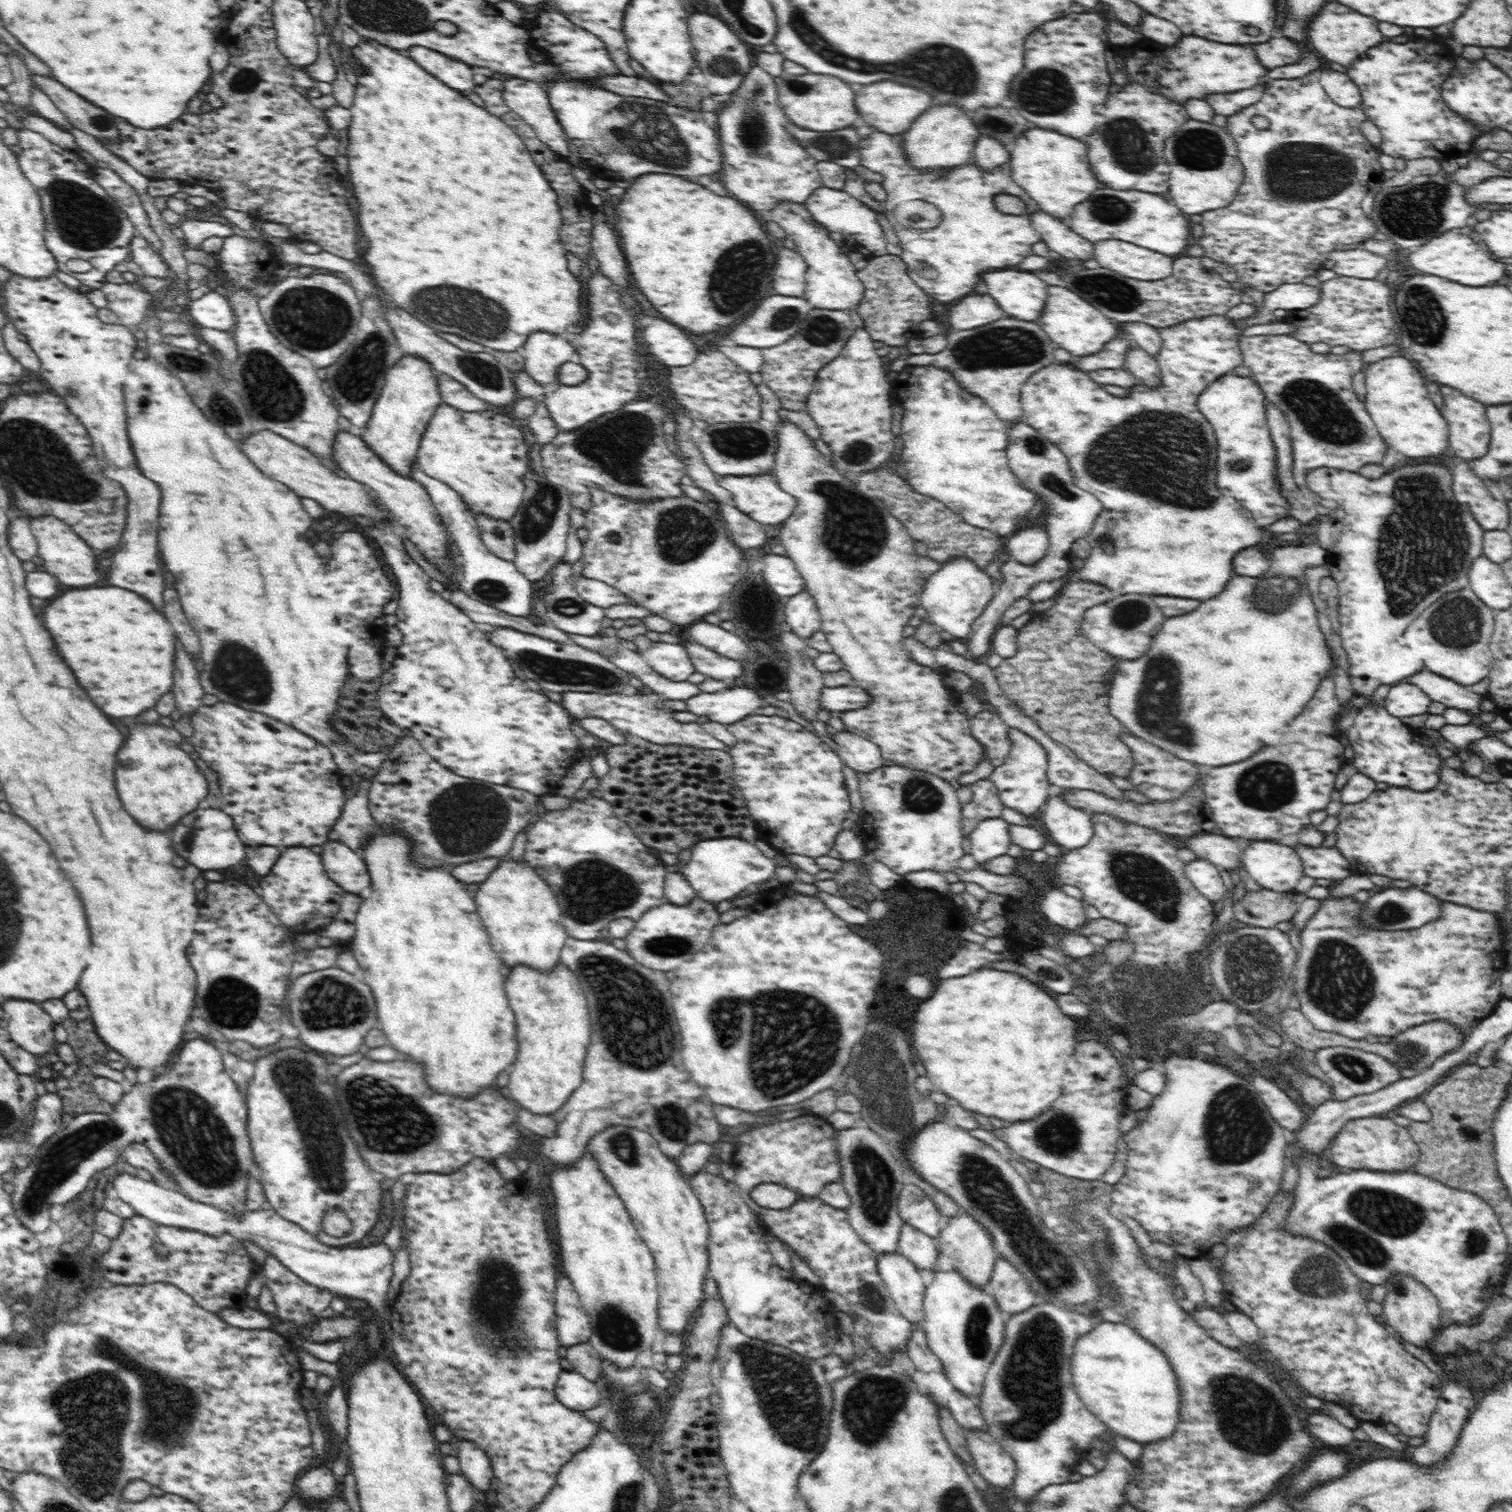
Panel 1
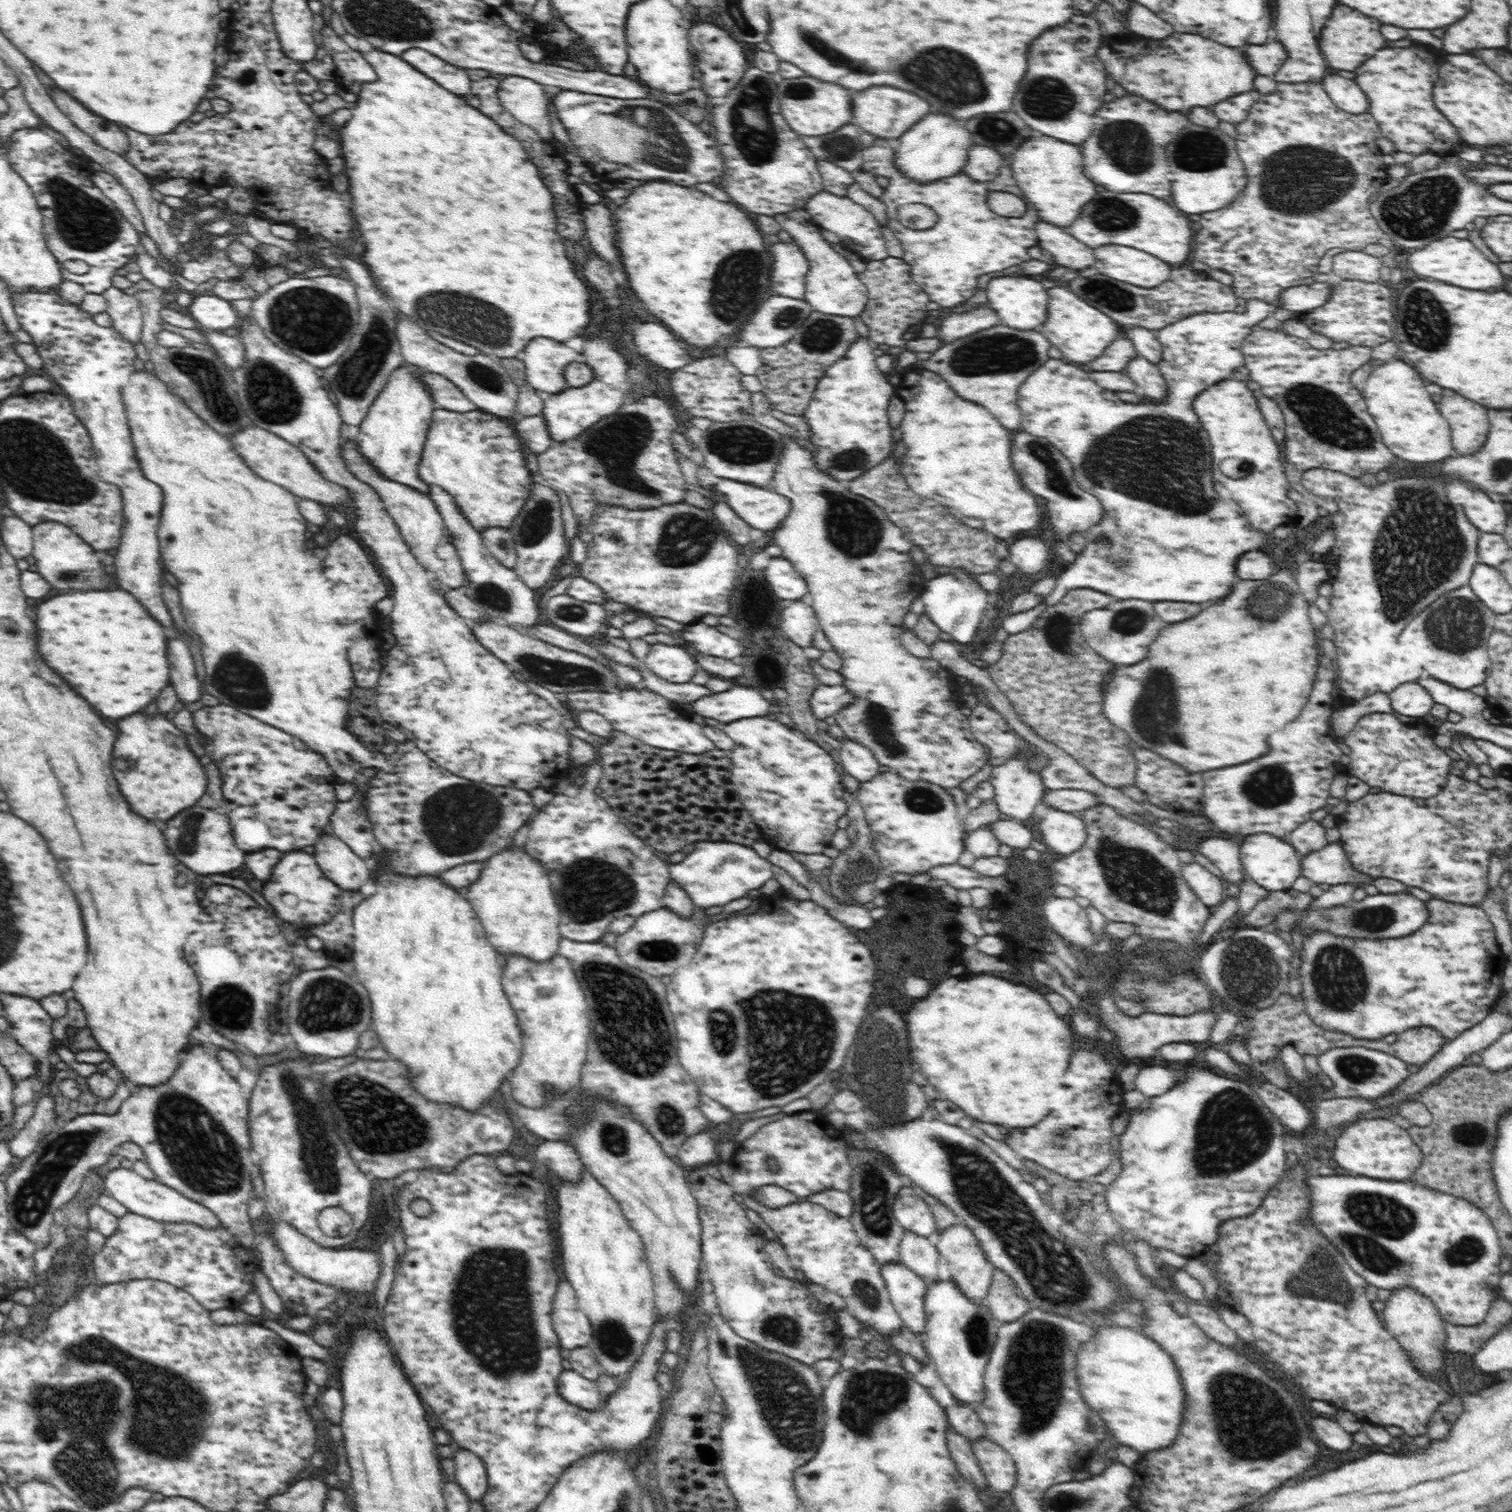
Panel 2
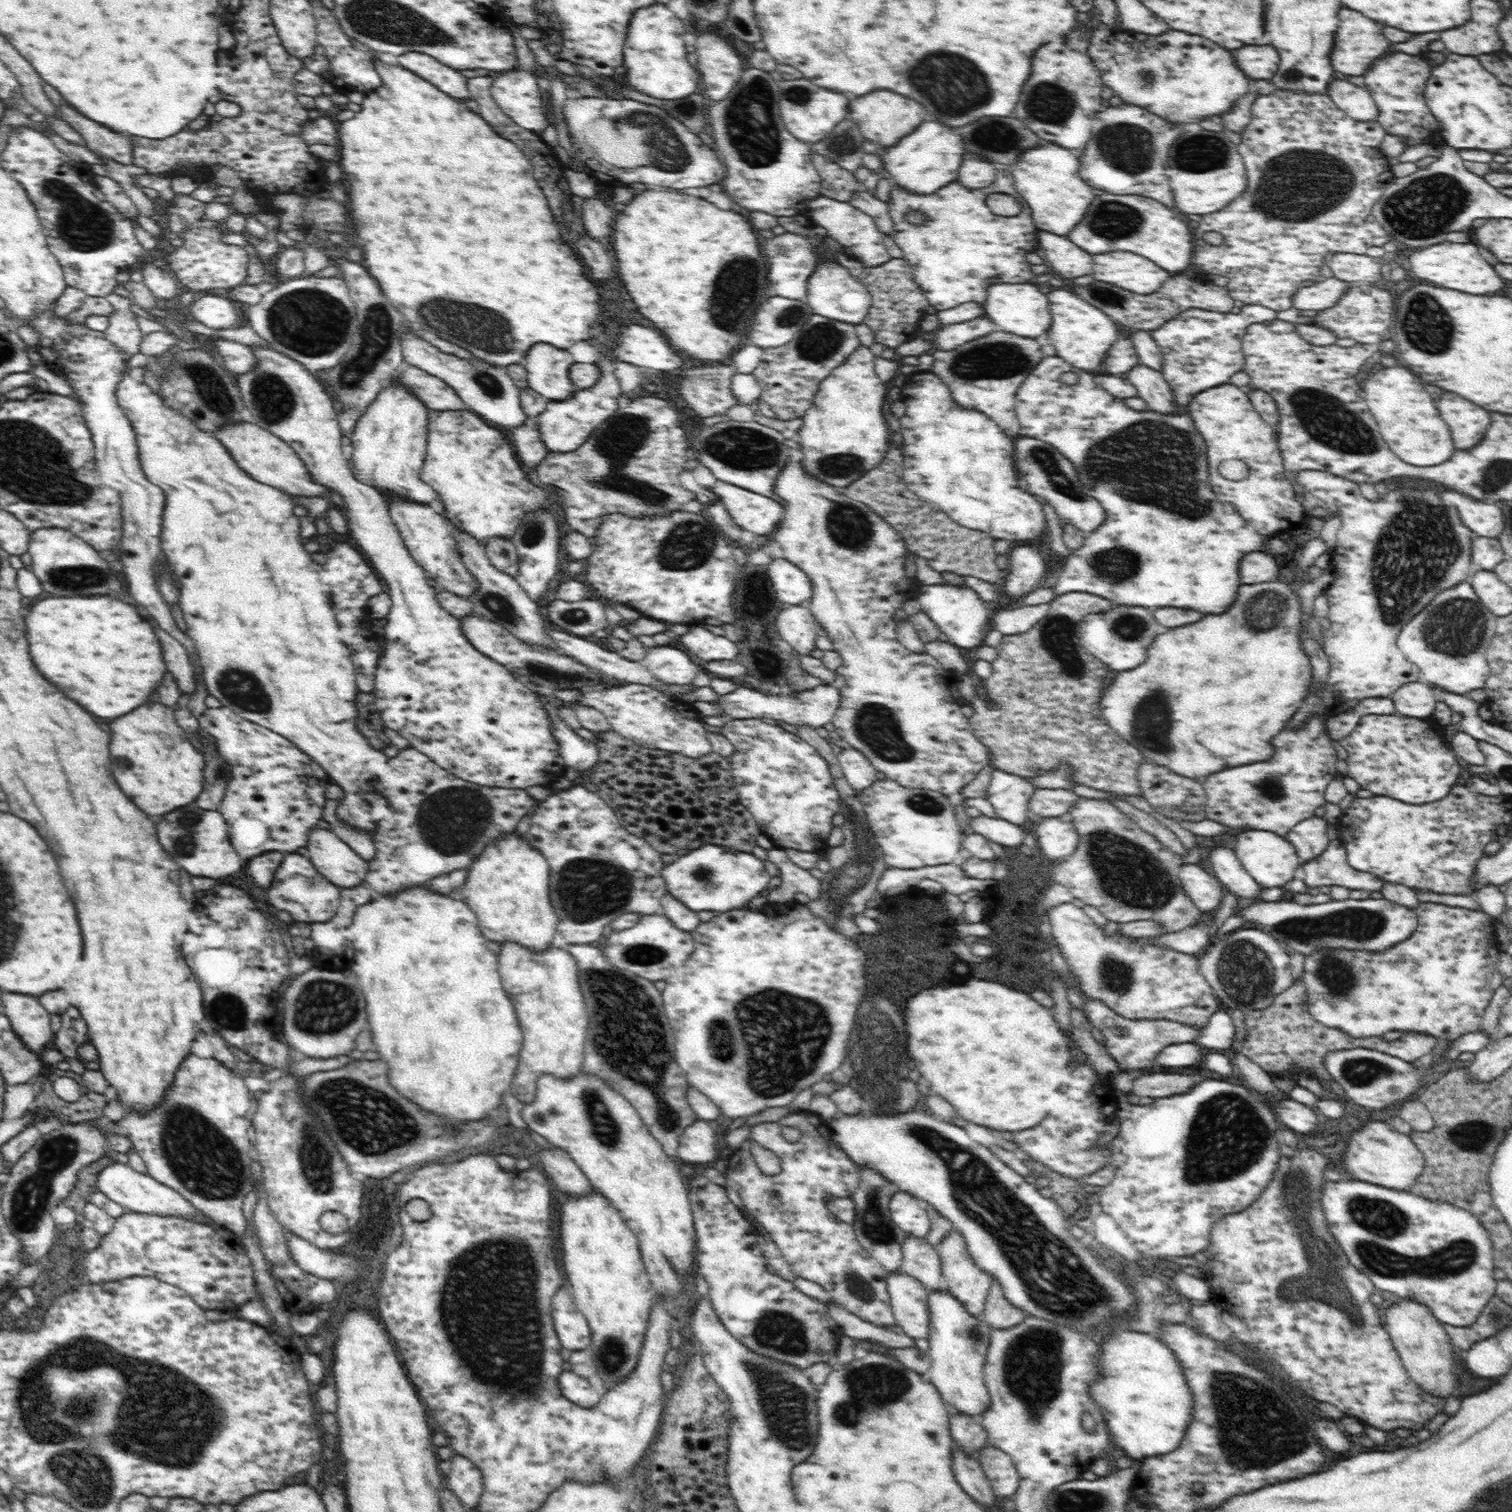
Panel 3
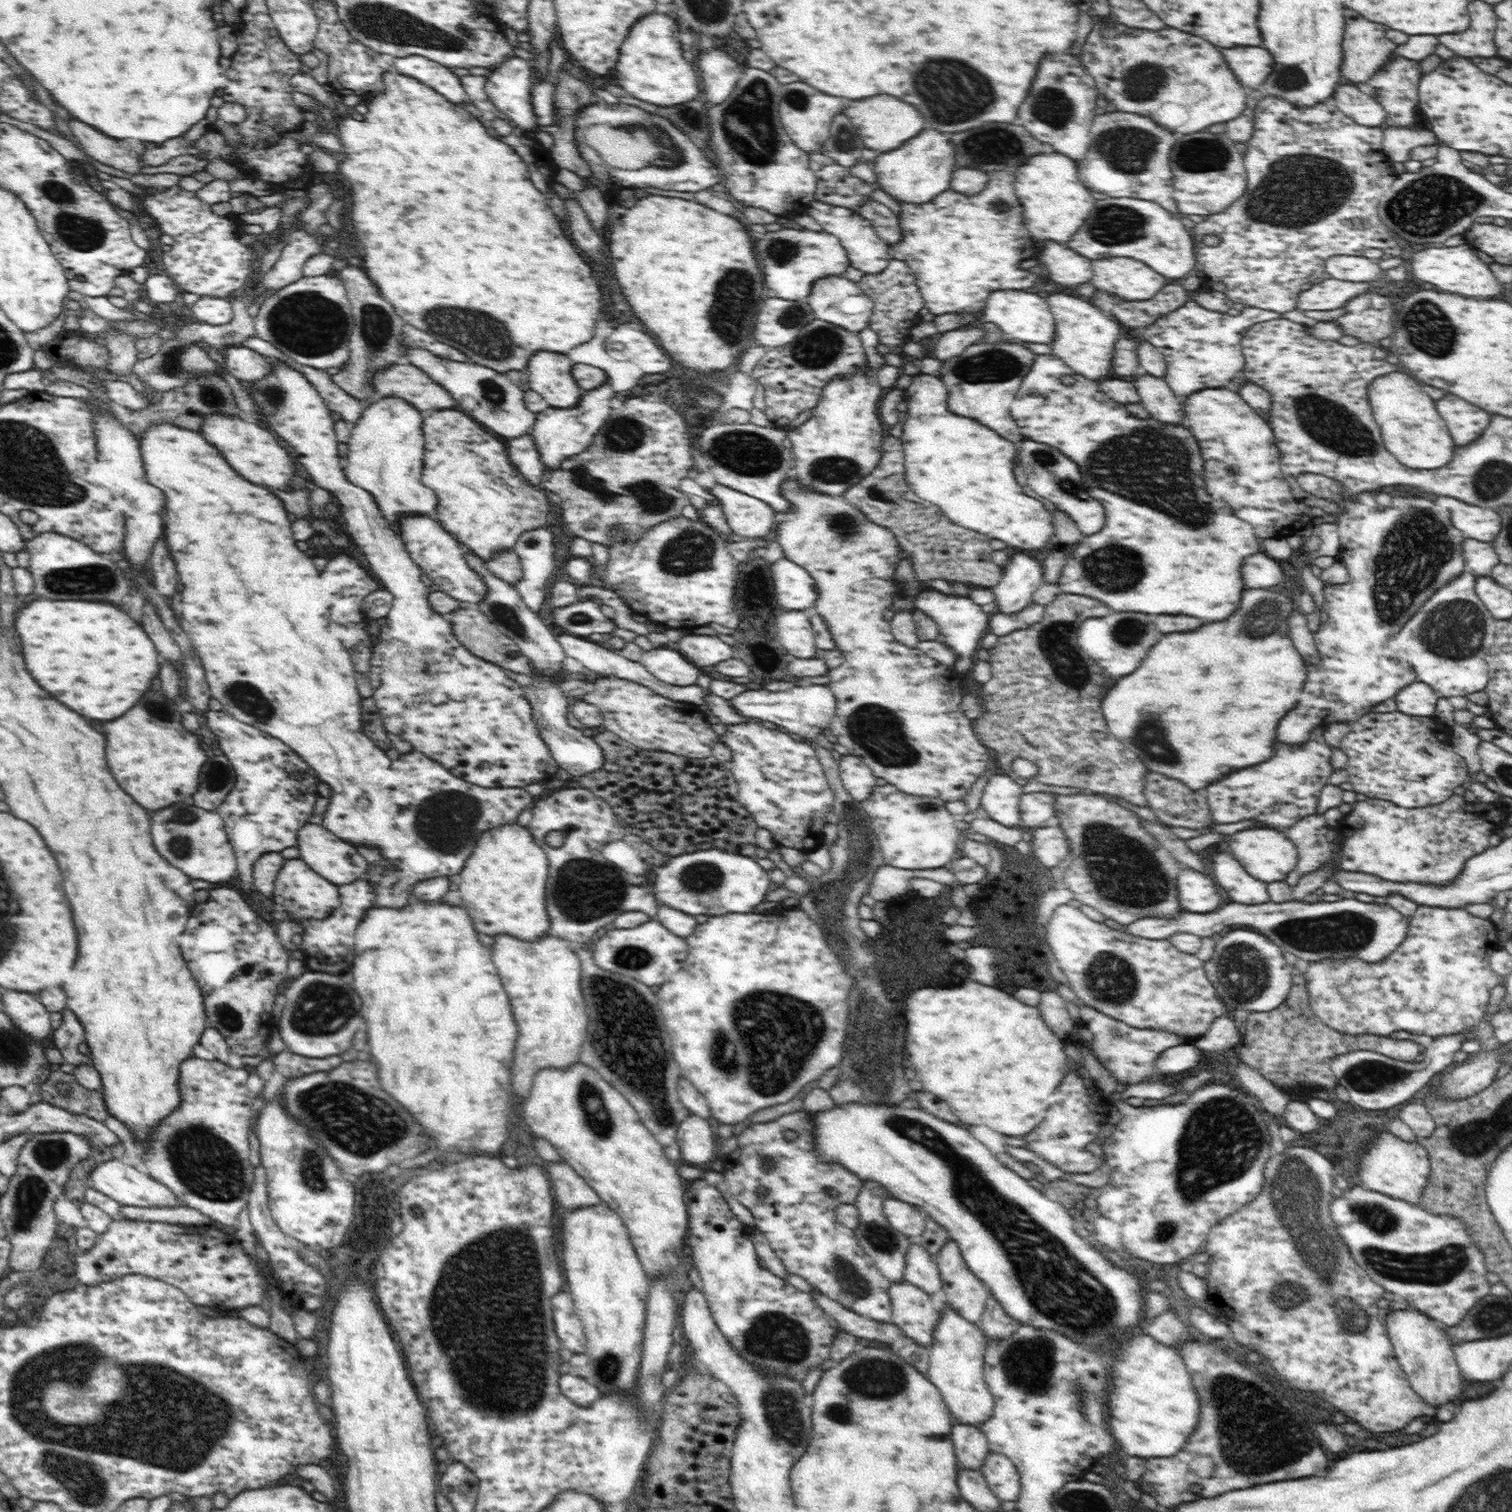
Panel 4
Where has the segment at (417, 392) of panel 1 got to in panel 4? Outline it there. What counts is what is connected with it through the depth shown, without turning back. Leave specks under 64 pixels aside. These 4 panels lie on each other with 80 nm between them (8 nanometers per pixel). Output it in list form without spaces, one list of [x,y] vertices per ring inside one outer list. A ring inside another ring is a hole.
[[[398,396],[375,397],[368,401],[368,408],[355,422],[347,442],[349,451],[344,459],[344,473],[348,481],[372,493],[372,498],[376,499],[380,511],[384,513],[384,517],[390,521],[390,527],[398,535],[400,535],[399,520],[404,515],[433,515],[437,508],[436,493],[426,487],[421,480],[424,458],[424,431],[422,431],[424,416],[425,413],[421,413],[413,404]]]

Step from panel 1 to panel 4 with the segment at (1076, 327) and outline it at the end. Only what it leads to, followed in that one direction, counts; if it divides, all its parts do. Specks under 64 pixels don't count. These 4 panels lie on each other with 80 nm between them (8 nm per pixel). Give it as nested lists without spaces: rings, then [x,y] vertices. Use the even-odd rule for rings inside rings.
[[[1054,292],[1046,298],[1055,320],[1055,335],[1051,342],[1051,353],[1062,359],[1076,375],[1082,374],[1090,380],[1109,378],[1116,341],[1120,339],[1120,322],[1096,305],[1074,296]]]

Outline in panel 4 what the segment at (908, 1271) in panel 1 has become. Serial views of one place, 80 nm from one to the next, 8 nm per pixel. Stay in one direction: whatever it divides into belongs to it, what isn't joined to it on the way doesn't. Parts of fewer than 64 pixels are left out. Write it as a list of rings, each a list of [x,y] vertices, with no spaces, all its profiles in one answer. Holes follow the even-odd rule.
[[[908,1281],[891,1283],[889,1288],[892,1323],[922,1346],[930,1346],[939,1319],[930,1295]]]

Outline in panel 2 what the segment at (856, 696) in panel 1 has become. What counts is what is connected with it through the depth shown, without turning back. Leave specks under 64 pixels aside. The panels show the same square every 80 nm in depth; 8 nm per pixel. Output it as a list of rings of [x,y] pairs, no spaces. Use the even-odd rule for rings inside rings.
[[[821,684],[810,696],[810,707],[816,719],[832,721],[839,710],[846,708],[854,700],[854,693],[848,691],[846,686]]]

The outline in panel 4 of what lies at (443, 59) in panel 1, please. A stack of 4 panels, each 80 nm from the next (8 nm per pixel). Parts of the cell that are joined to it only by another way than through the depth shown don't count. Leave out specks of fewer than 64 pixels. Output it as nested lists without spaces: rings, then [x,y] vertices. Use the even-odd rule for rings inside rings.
[[[410,55],[404,58],[394,57],[392,62],[396,72],[410,76],[434,89],[445,99],[460,104],[468,100],[460,78],[448,67],[420,55]]]

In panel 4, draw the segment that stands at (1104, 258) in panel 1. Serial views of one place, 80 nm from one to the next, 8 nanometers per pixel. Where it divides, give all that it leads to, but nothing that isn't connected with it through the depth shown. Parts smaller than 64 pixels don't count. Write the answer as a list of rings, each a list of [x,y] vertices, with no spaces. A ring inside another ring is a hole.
[[[1108,257],[1104,260],[1093,260],[1094,276],[1091,283],[1096,289],[1108,291],[1112,295],[1118,295],[1126,301],[1148,300],[1159,294],[1159,290],[1169,282],[1166,277],[1152,271],[1144,262],[1139,262],[1128,257]]]

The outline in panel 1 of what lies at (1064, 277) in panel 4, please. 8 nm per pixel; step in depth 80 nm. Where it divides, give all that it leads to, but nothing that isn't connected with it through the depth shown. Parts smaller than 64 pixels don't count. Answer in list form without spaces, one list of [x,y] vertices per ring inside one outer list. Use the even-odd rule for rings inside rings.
[[[1040,210],[1031,214],[1032,226],[1040,233],[1042,241],[1046,242],[1049,250],[1058,252],[1068,260],[1081,260],[1087,263],[1094,258],[1094,245],[1086,239],[1076,236],[1076,232],[1062,220]]]

